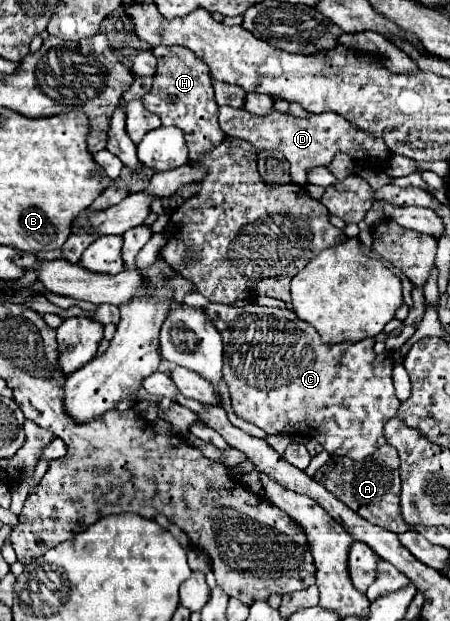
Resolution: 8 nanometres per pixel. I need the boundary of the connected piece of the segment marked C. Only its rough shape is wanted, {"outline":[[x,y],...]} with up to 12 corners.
{"outline":[[207,303],[237,417],[355,461],[399,399],[373,339]]}

